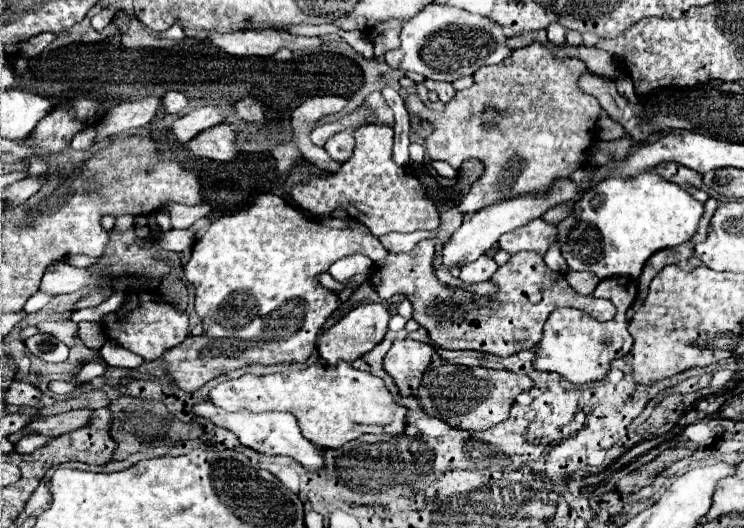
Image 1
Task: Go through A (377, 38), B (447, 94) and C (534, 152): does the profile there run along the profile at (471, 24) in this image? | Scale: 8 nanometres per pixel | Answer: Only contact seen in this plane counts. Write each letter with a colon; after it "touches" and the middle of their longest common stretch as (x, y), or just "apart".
A: touches (399, 39)
B: touches (428, 77)
C: touches (494, 64)

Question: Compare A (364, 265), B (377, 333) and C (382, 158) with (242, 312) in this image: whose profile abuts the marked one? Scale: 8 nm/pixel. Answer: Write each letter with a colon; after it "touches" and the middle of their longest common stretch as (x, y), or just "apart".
A: touches (350, 255)
B: touches (317, 338)
C: touches (366, 228)

